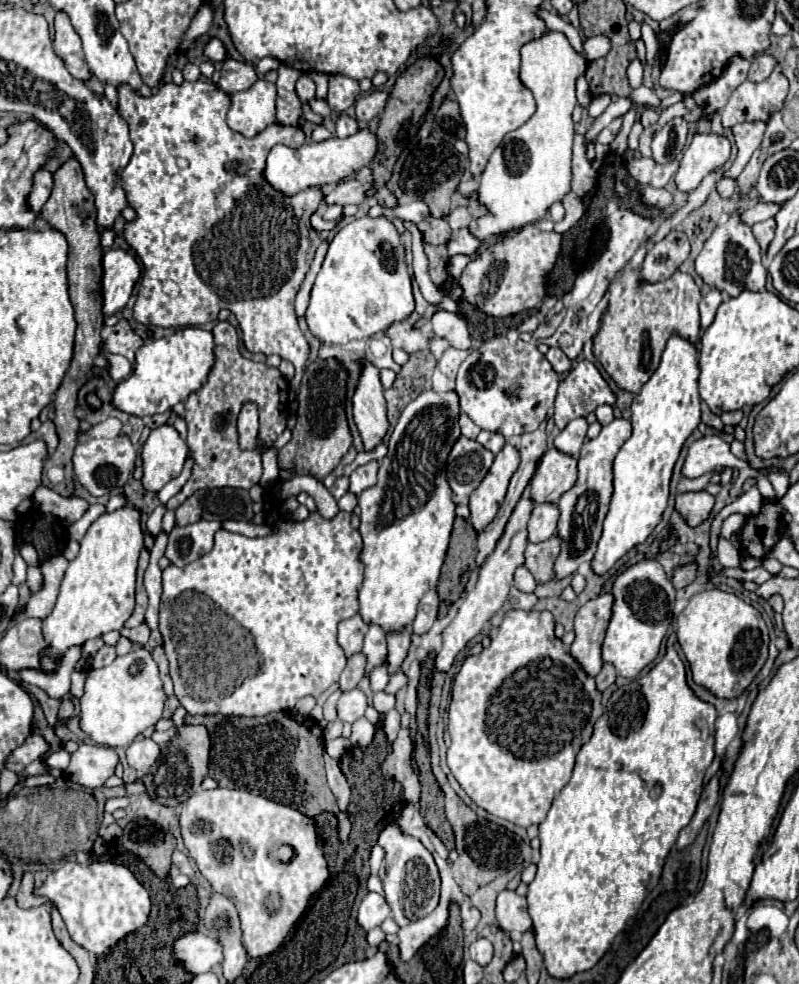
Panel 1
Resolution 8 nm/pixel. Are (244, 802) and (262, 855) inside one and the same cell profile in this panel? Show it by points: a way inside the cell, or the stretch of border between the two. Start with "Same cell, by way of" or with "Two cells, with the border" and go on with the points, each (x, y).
Same cell, by way of (258, 828)

